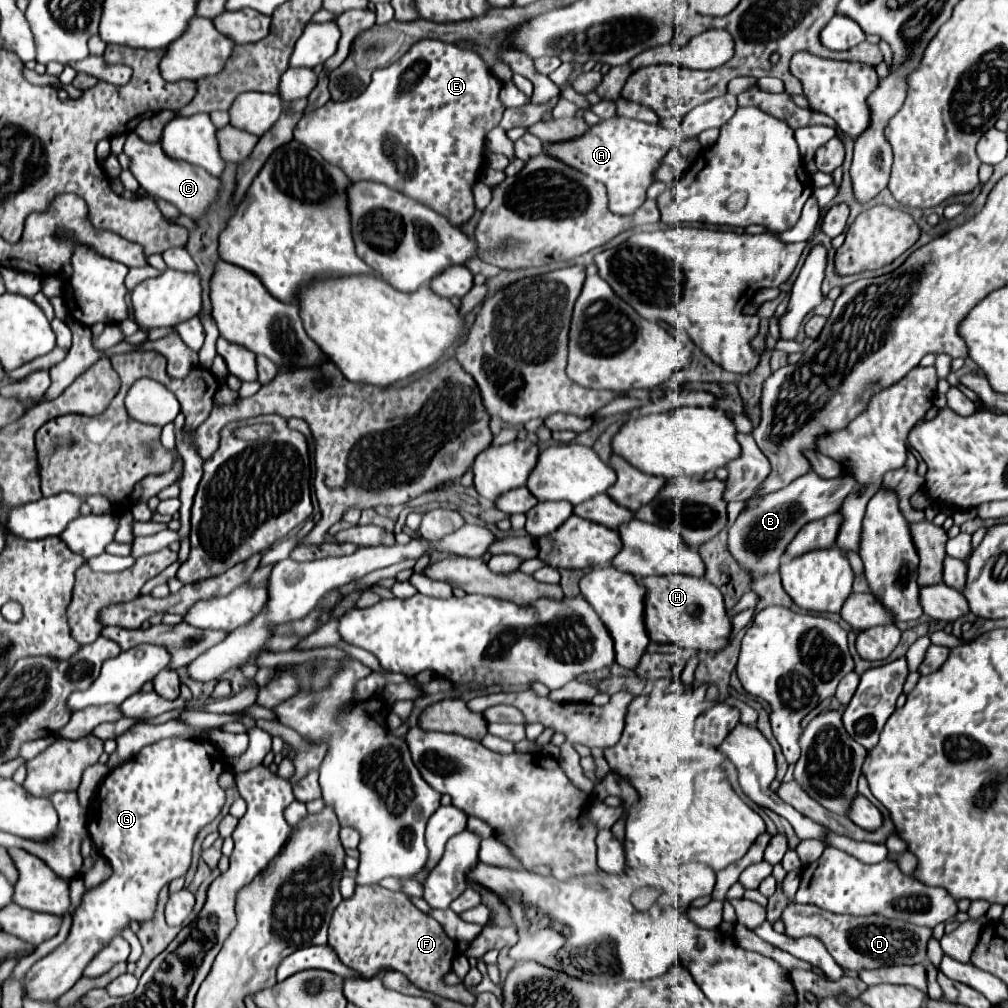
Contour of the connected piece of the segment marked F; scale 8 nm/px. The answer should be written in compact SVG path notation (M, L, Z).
M357 887L351 899L339 903L329 923L328 945L347 967L363 973L363 977L373 977L385 967L401 971L411 983L429 983L431 993L461 1003L475 1003L475 997L465 987L441 983L441 977L451 969L456 956L456 942L447 936L439 921L421 913L411 899L385 887Z

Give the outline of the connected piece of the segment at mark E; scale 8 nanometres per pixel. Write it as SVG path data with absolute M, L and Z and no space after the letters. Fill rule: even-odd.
M421 39L417 43L411 45L411 49L395 63L391 63L389 67L383 67L383 69L377 69L373 73L373 79L369 83L369 87L355 99L349 99L349 101L343 101L343 103L337 103L337 101L327 101L321 109L313 111L313 113L305 113L301 117L301 123L295 127L295 139L299 143L303 143L305 147L309 149L315 149L323 159L327 159L327 163L331 165L337 165L345 171L345 175L351 179L351 181L377 181L377 183L383 183L395 191L401 191L403 195L409 195L413 199L419 199L421 203L425 203L427 207L431 207L433 211L437 211L439 215L447 217L451 223L455 225L461 225L465 223L473 211L475 211L475 203L473 203L473 193L471 193L471 187L473 183L479 179L479 173L481 173L481 165L485 163L485 155L481 153L483 149L483 143L485 143L485 135L495 127L495 123L499 123L505 107L499 103L499 89L501 89L501 81L497 77L491 75L487 63L483 61L483 57L475 51L463 51L459 49L457 45L451 45L451 43L443 43L439 39Z

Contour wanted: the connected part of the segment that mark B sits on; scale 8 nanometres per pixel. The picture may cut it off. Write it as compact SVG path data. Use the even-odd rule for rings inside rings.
M811 471L797 477L793 483L789 483L779 491L751 499L739 513L737 521L729 527L729 539L727 539L729 553L753 577L775 573L779 569L781 555L785 553L793 537L799 533L799 529L809 521L823 519L835 513L839 509L841 499L845 499L853 487L855 481L851 481L849 477L823 479Z

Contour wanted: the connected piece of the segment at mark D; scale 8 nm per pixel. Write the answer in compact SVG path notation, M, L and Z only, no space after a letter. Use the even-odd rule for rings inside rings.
M791 903L785 907L781 915L785 923L785 935L791 939L813 935L817 937L831 957L843 967L851 971L875 969L883 965L915 965L927 963L927 941L931 937L931 929L915 927L913 923L899 923L897 919L883 917L849 917L849 915L833 915L815 905L799 905Z

